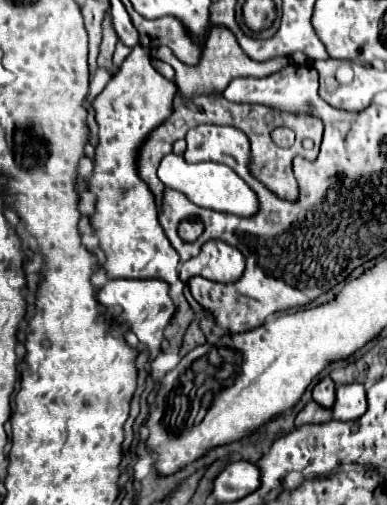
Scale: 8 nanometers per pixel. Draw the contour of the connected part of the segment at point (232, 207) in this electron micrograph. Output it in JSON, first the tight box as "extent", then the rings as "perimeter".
{"extent":[157,153,257,217],"perimeter":[[[169,153],[160,162],[157,176],[165,187],[171,187],[171,189],[185,193],[199,207],[225,211],[225,213],[233,213],[233,215],[239,215],[239,217],[249,217],[253,211],[257,211],[257,195],[247,187],[245,181],[241,181],[235,175],[233,169],[229,169],[223,163],[189,165],[189,163],[185,163],[185,159],[181,155]]]}

